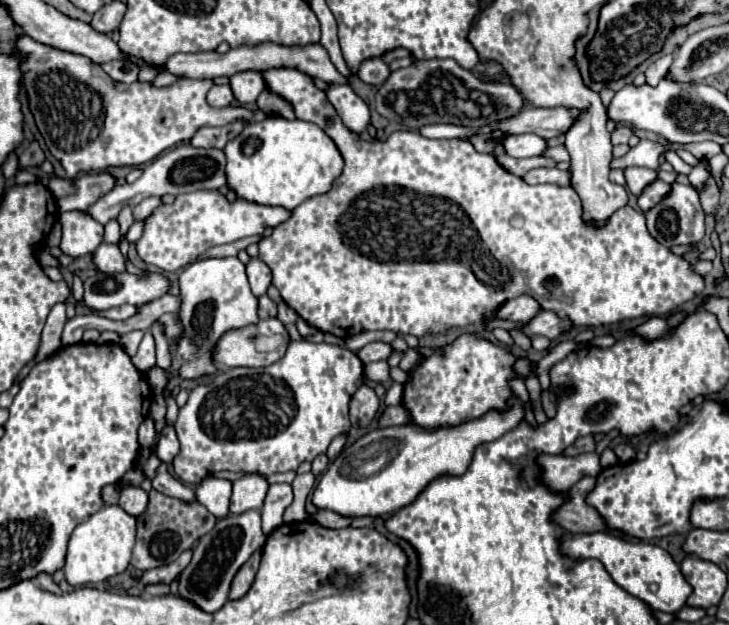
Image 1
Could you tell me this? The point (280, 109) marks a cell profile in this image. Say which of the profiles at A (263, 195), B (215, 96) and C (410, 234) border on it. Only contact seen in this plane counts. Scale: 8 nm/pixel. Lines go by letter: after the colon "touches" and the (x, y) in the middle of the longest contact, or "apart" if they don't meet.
A: touches (281, 116)
B: apart
C: touches (284, 99)

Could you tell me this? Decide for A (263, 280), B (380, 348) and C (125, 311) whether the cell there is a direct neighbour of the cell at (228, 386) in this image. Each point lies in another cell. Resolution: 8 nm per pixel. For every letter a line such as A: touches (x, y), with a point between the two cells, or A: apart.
A: apart
B: touches (359, 358)
C: apart

